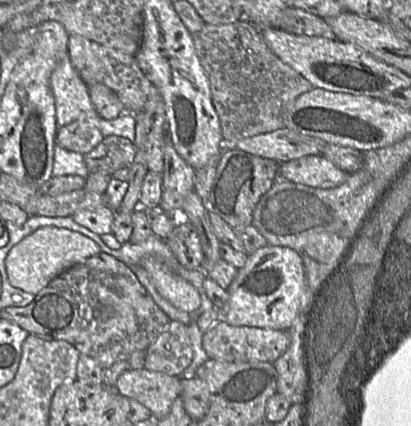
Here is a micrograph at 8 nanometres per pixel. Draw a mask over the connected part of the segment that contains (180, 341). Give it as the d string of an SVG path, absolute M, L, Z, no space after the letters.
M169 321L145 353L145 369L180 377L193 358L188 326Z

